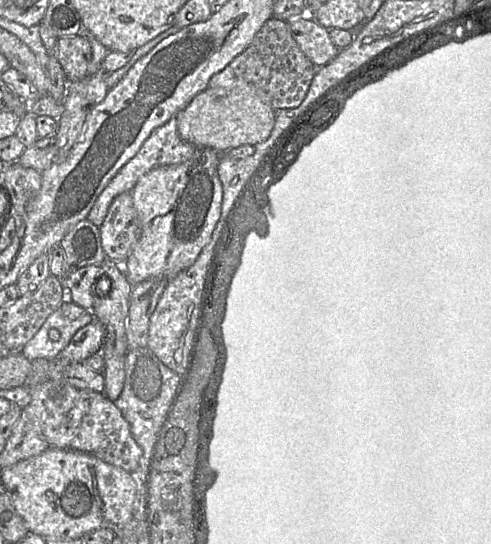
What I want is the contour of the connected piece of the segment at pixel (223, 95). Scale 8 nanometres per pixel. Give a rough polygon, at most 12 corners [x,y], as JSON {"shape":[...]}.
{"shape":[[250,83],[198,93],[183,141],[220,154],[267,139],[274,109]]}

